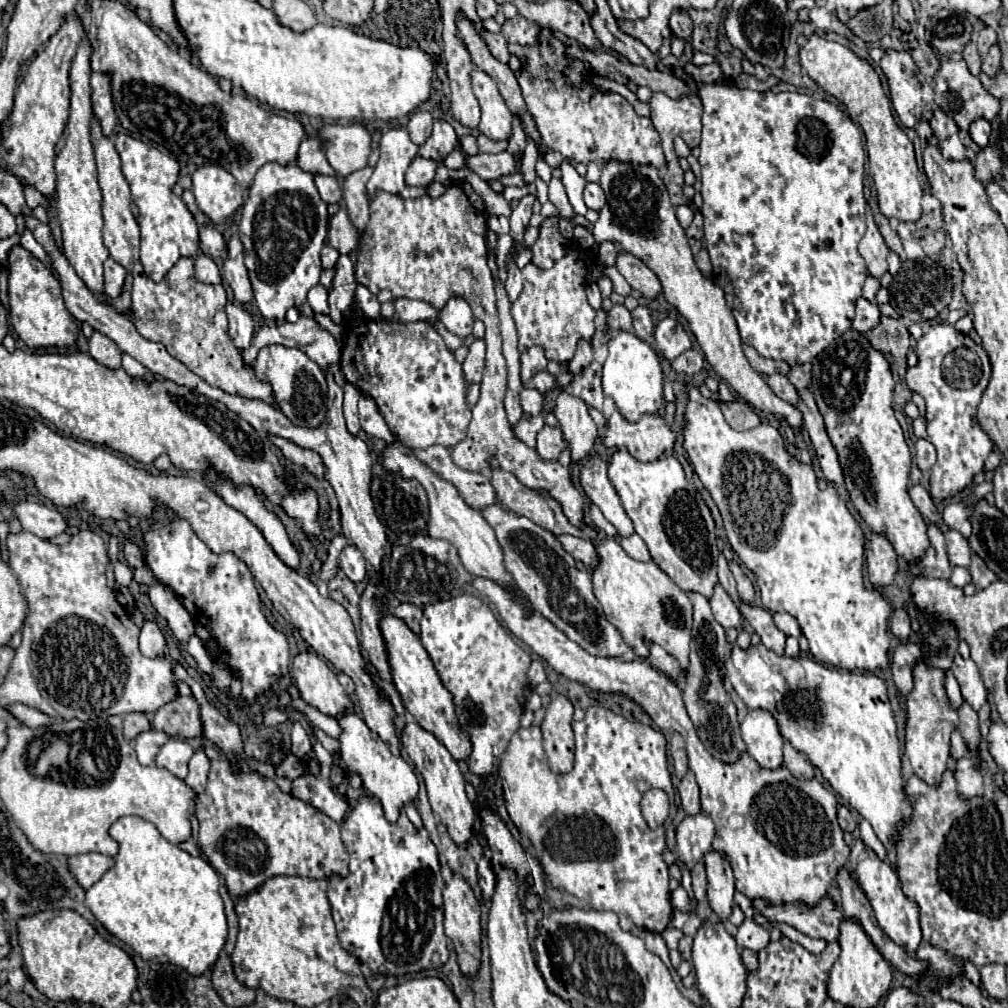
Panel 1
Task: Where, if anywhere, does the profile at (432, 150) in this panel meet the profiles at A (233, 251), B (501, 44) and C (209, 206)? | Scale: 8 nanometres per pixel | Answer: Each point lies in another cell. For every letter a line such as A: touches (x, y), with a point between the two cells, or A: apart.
A: apart
B: apart
C: apart

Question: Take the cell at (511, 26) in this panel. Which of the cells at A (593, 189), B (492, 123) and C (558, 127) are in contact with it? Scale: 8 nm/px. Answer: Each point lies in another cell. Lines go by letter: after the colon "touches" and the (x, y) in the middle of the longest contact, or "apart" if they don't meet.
A: apart
B: apart
C: touches (528, 46)

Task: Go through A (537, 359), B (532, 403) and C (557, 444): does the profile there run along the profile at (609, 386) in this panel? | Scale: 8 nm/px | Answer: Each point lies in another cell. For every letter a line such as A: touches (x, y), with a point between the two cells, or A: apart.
A: apart
B: apart
C: apart

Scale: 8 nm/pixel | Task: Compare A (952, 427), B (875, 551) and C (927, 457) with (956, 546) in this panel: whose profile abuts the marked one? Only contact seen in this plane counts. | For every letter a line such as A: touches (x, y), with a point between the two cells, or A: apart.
A: apart
B: apart
C: apart

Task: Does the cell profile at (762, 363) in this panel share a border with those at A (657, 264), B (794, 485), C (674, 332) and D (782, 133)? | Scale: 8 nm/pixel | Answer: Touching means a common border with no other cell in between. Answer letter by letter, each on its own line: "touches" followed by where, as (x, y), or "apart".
A: touches (750, 364)
B: apart
C: apart
D: touches (766, 356)

